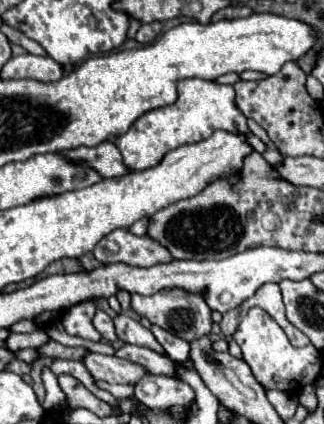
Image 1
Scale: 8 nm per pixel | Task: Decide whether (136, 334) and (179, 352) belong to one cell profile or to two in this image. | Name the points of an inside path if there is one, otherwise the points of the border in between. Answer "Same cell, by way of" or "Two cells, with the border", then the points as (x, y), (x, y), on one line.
Two cells, with the border (150, 328), (158, 343), (166, 350), (167, 356)

